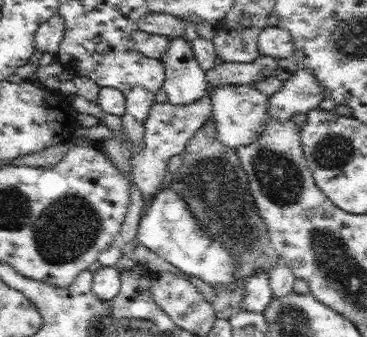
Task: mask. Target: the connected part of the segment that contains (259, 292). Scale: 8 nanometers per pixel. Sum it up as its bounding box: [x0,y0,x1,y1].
[242,272,273,313]

